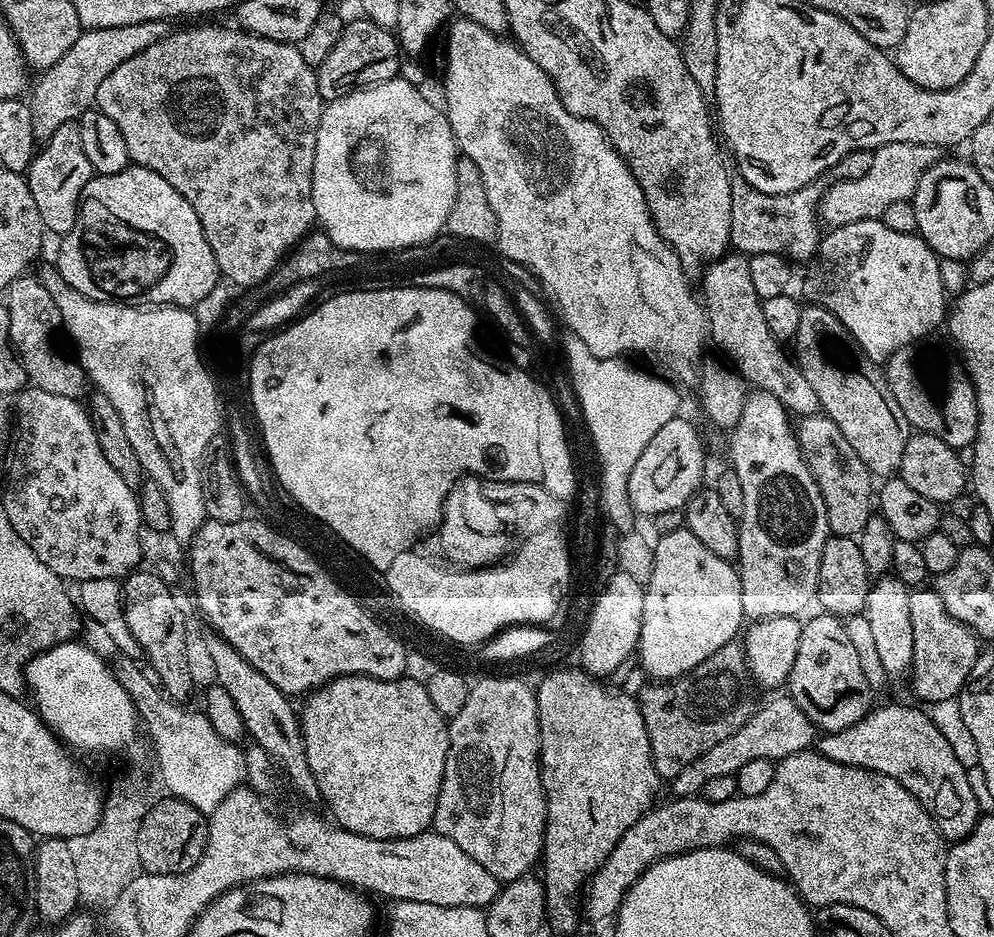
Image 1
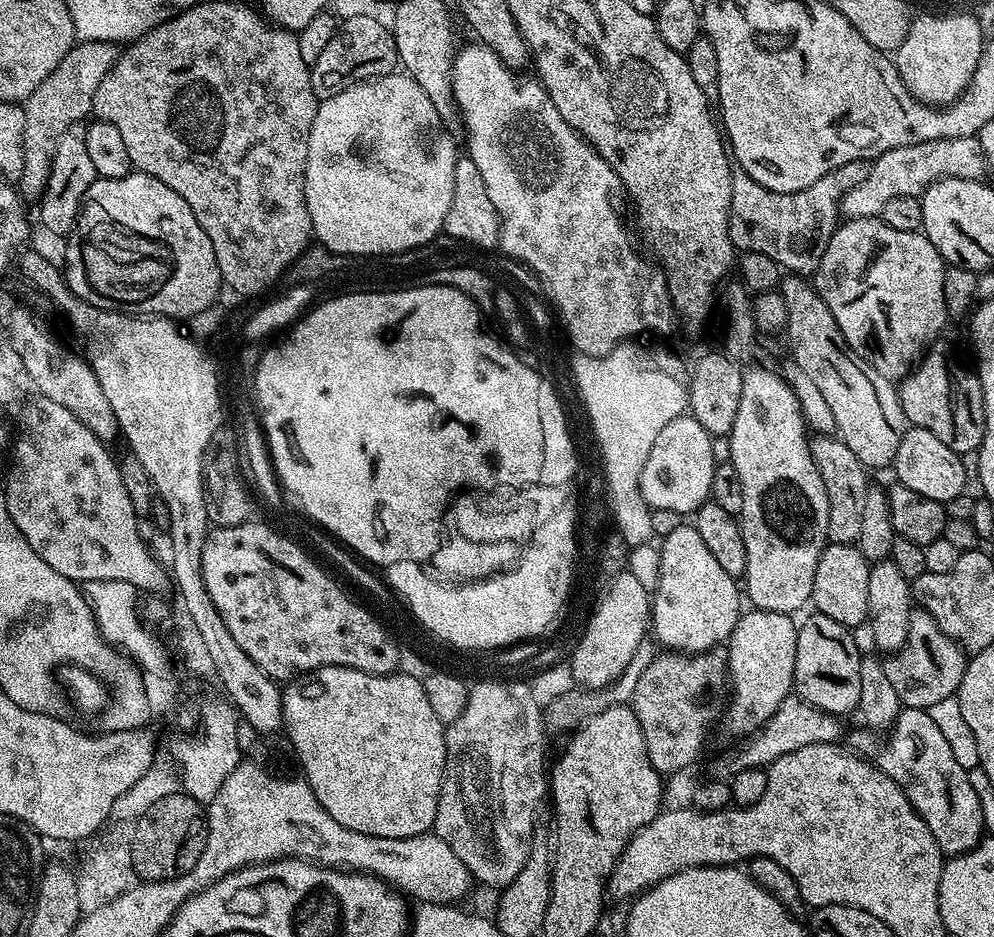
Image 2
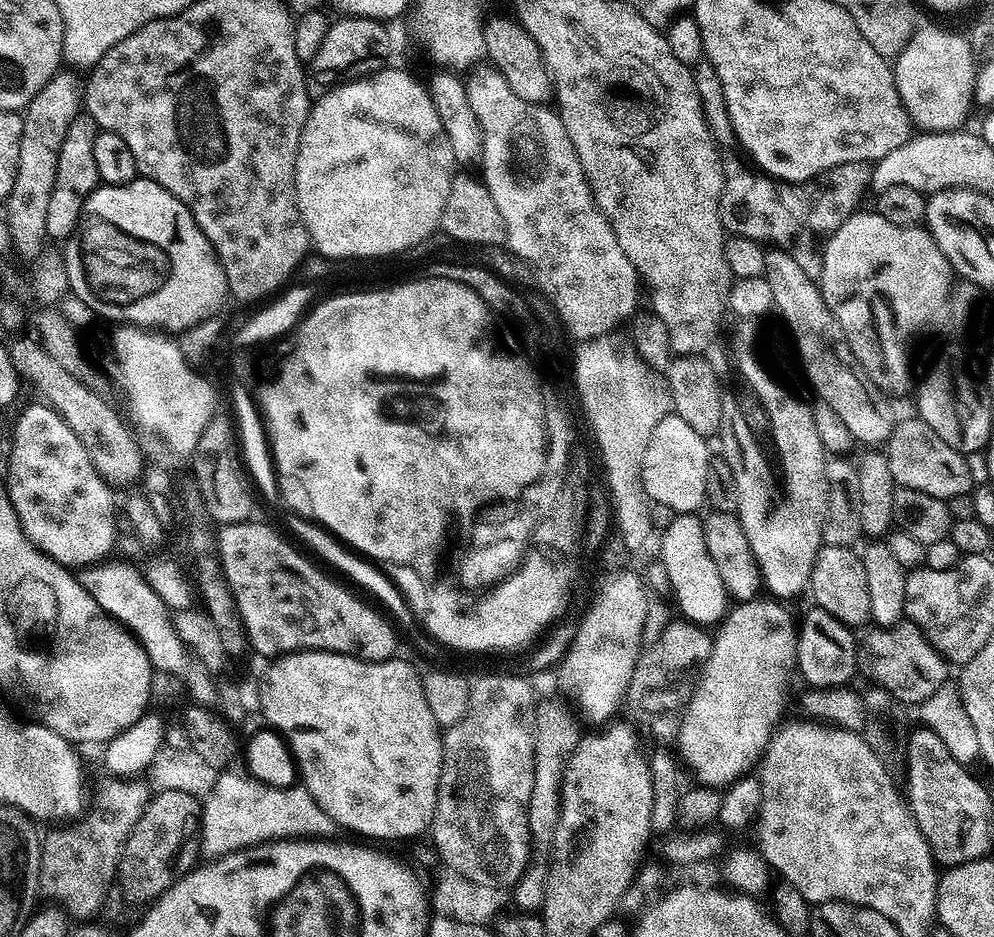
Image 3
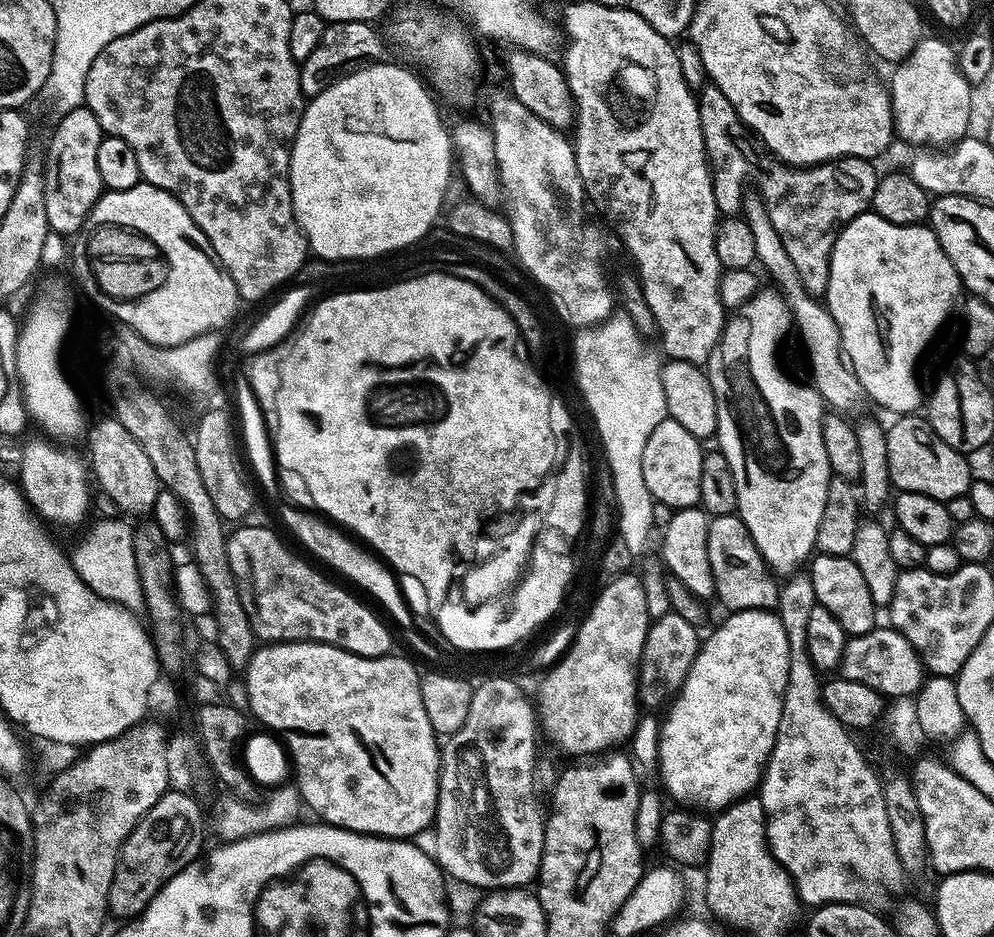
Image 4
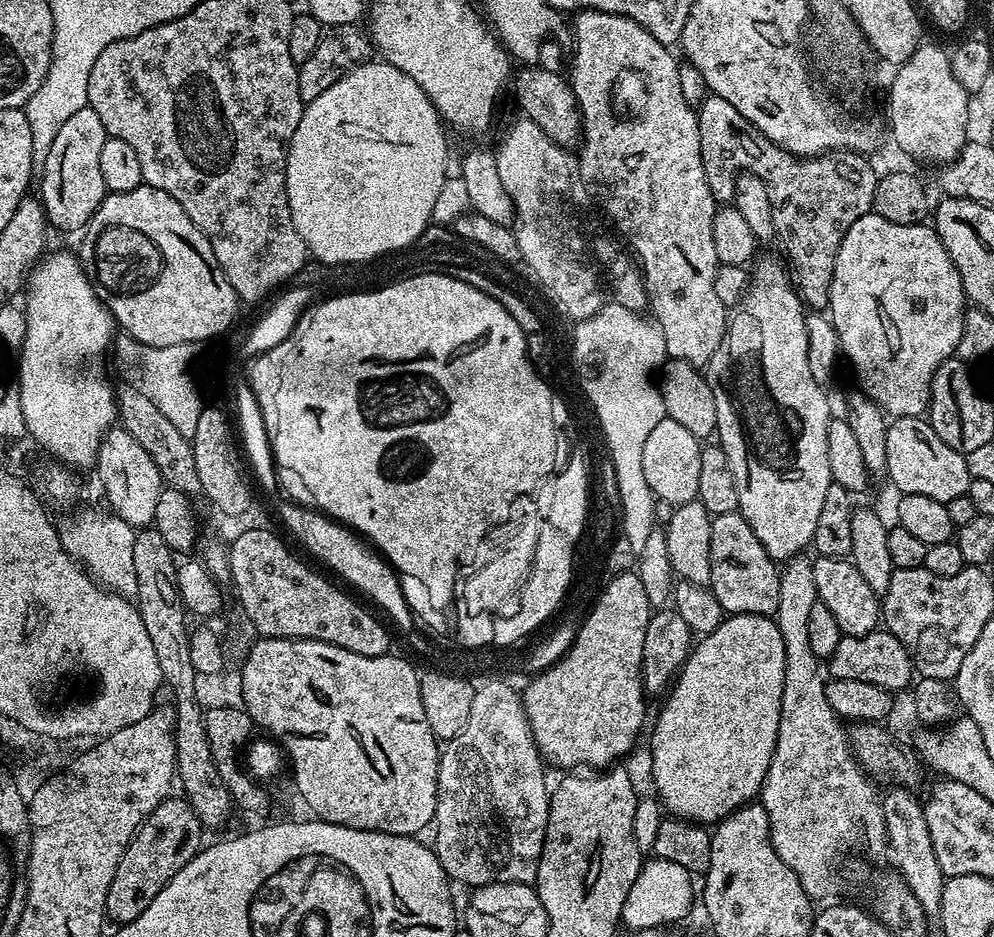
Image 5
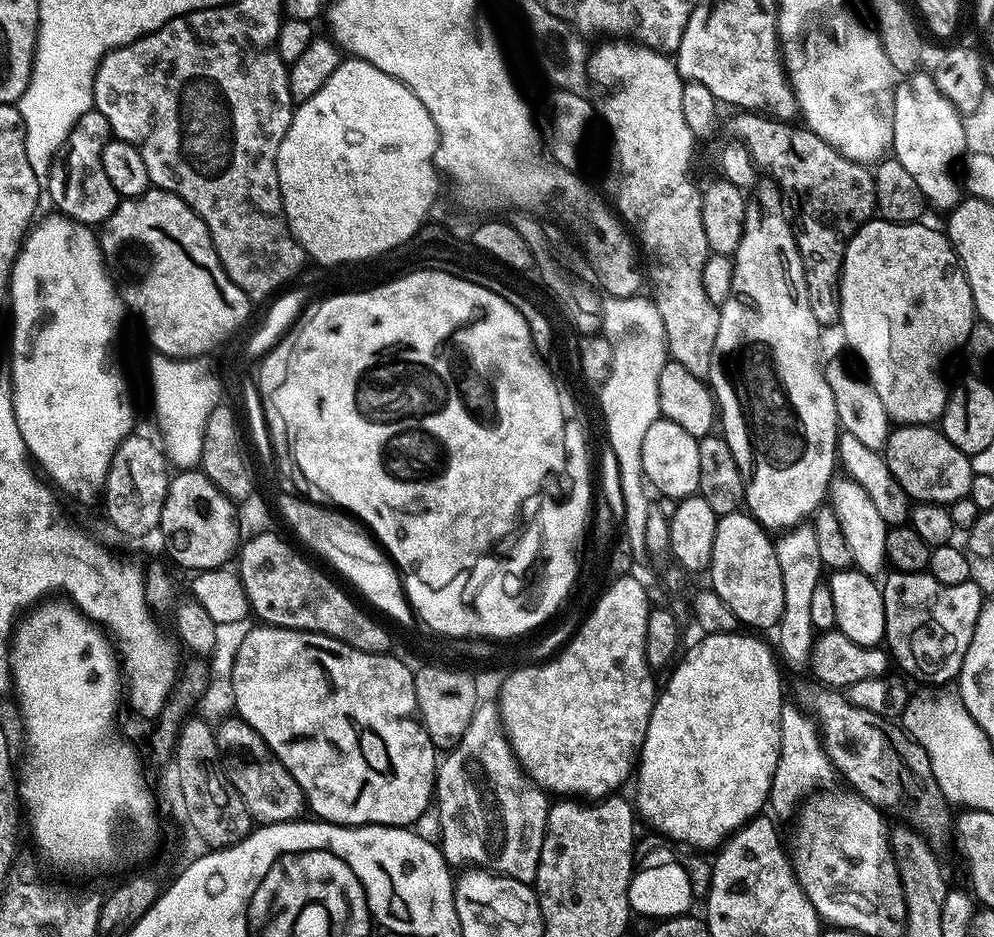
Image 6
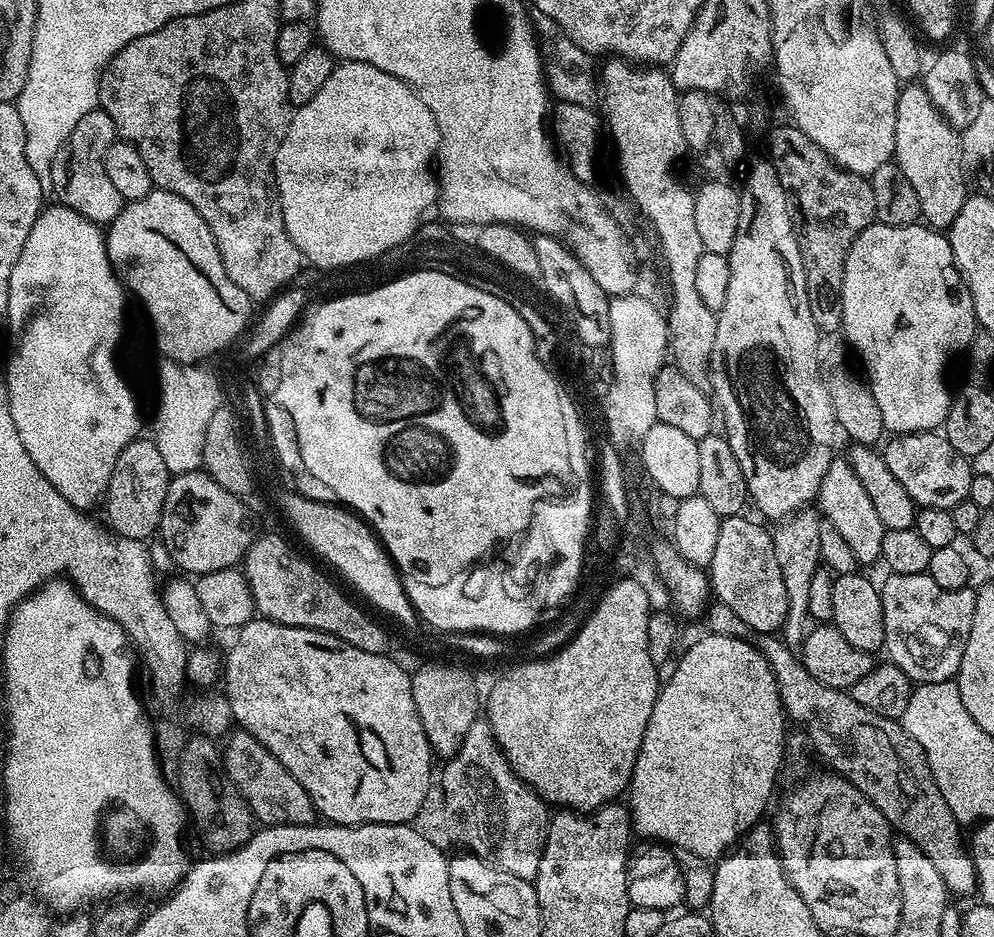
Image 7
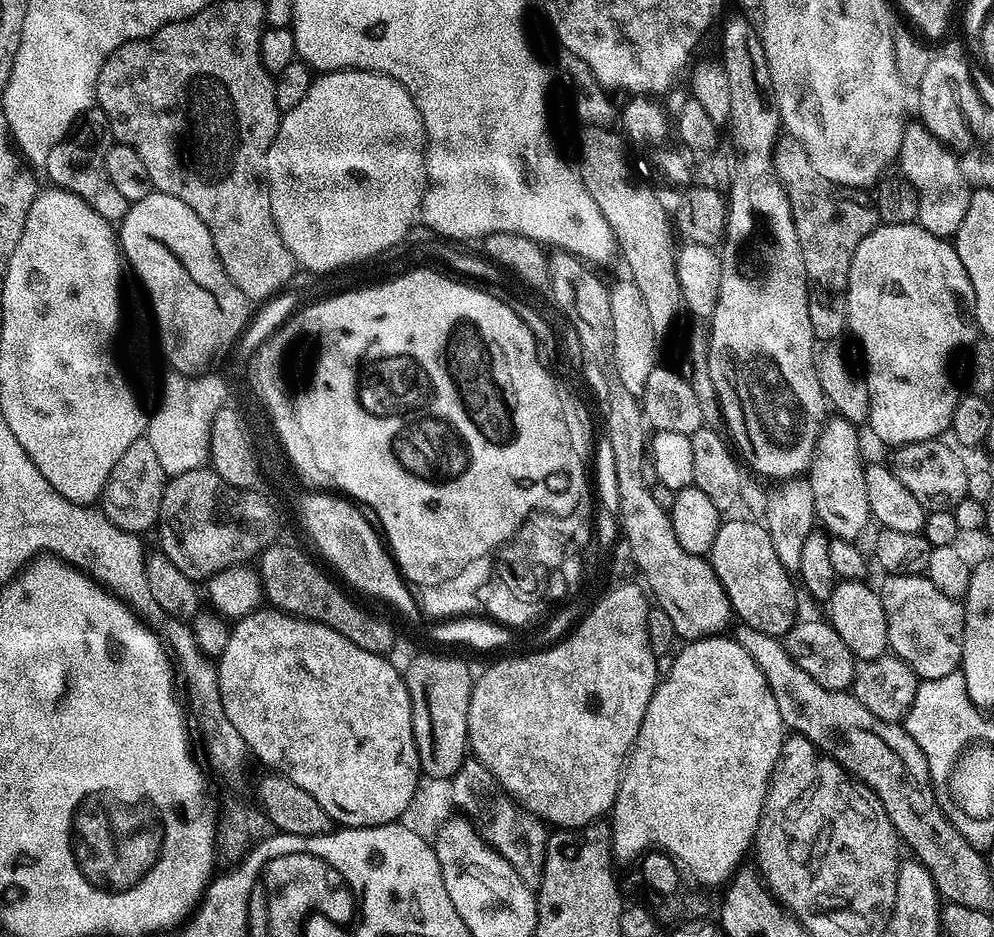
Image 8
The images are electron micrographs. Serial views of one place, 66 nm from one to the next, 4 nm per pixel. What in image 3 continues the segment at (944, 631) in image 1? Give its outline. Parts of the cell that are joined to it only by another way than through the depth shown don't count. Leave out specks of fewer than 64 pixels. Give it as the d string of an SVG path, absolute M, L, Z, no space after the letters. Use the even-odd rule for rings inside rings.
M901 622L891 628L872 631L876 632L859 641L858 668L872 679L875 687L884 688L893 701L919 706L935 691L945 687L949 665L915 626Z

